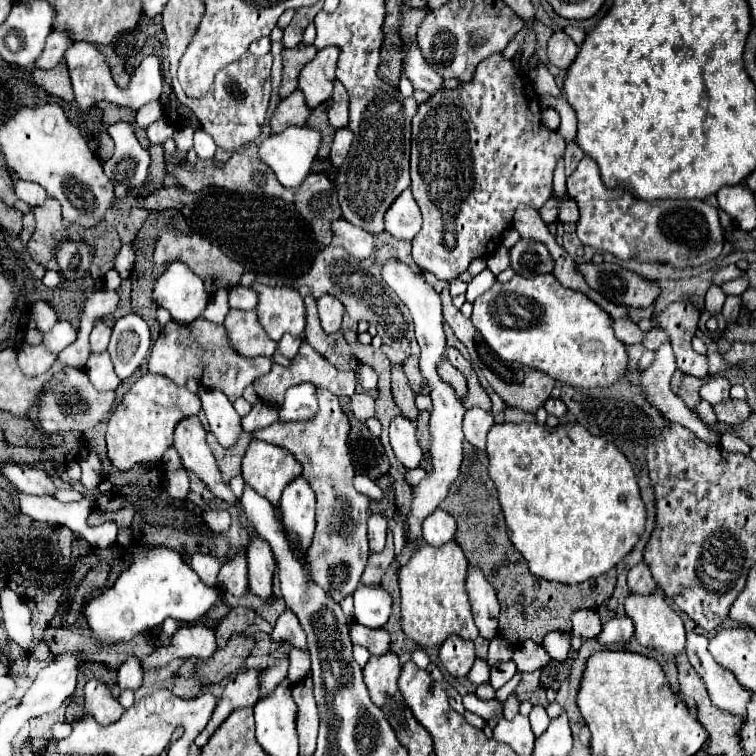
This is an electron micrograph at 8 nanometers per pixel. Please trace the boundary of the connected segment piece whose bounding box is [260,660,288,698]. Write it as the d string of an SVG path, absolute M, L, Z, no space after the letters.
M280 660L276 662L276 666L266 668L260 678L260 698L270 694L276 688L276 684L282 682L286 676L288 676L288 660Z

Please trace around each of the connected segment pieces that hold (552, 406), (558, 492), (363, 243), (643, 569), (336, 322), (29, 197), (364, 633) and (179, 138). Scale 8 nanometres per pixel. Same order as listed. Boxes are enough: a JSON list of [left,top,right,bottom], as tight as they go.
[[544,398,566,418],[488,422,646,584],[332,218,374,260],[628,562,656,594],[316,294,344,332],[16,180,46,208],[352,624,392,656],[174,126,194,152]]

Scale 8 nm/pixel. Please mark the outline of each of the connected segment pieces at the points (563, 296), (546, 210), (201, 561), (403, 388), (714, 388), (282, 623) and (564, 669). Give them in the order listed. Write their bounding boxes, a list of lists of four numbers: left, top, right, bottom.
[[472,274,626,388],[540,198,558,224],[190,554,220,586],[392,364,418,420],[700,376,730,404],[270,610,308,650],[540,656,572,690]]

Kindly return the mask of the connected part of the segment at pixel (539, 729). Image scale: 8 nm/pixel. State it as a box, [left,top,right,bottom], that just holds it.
[530,706,548,738]

